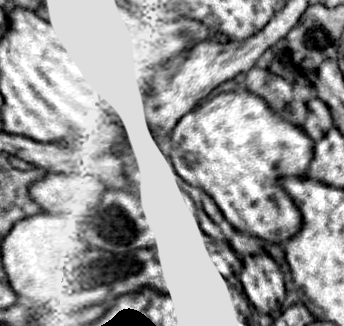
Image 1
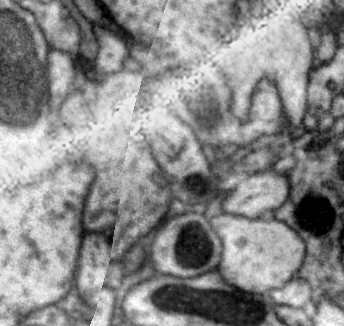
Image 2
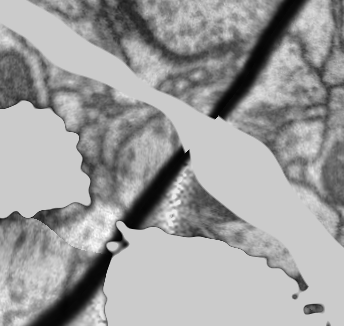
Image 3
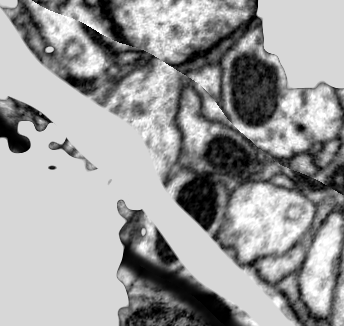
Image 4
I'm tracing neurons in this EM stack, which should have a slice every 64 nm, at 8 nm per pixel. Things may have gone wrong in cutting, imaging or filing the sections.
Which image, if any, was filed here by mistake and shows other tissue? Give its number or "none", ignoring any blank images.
none

